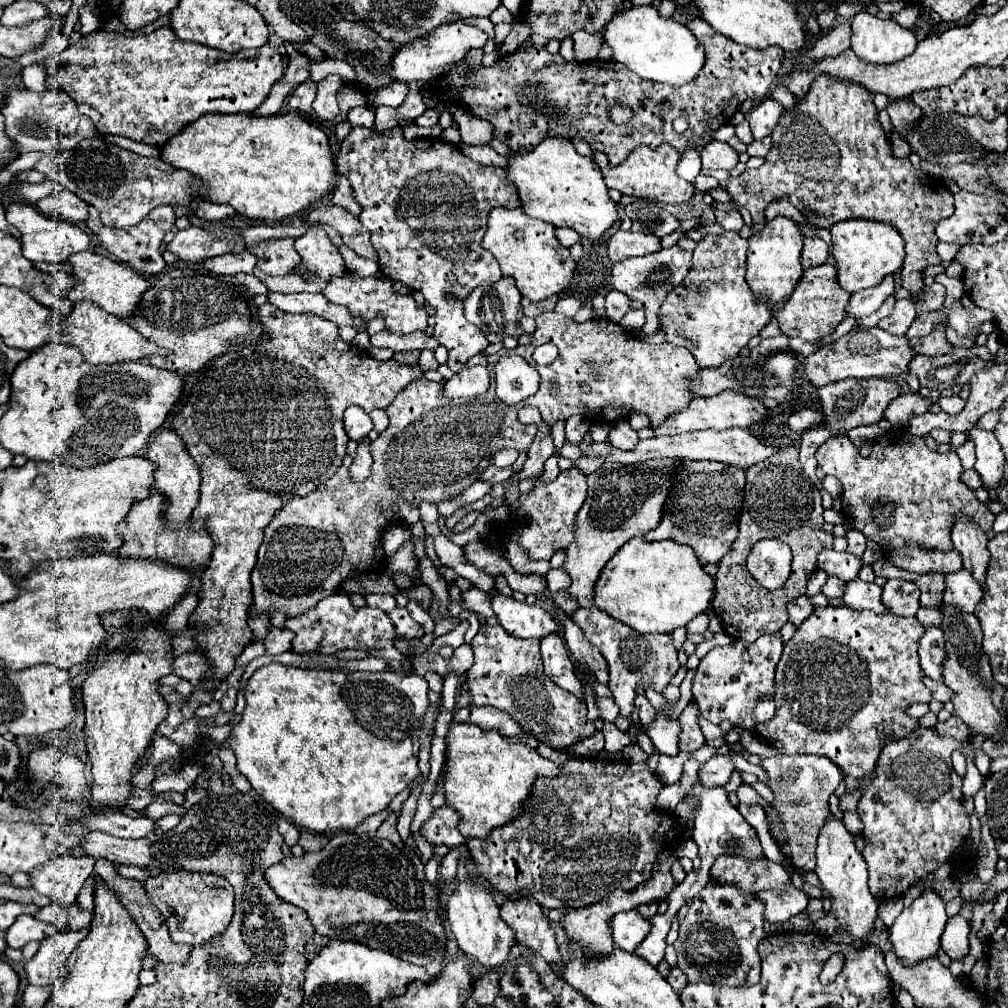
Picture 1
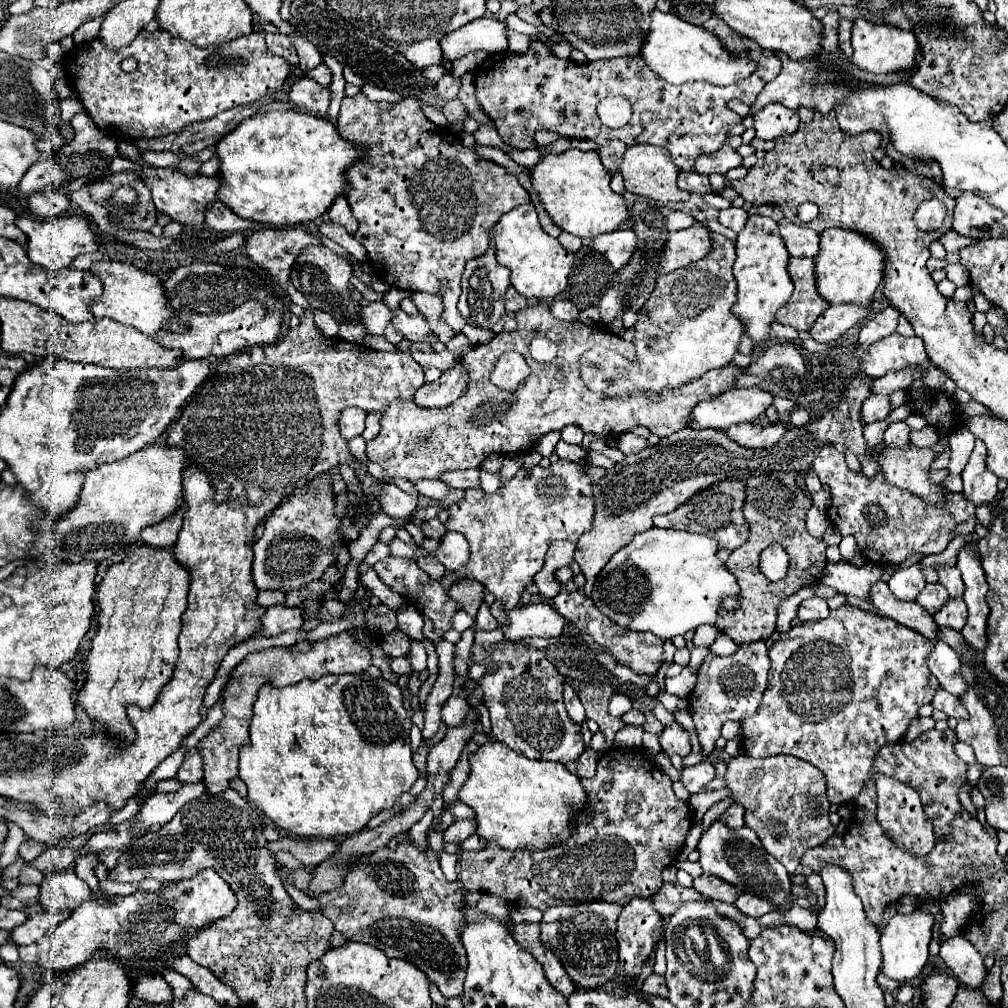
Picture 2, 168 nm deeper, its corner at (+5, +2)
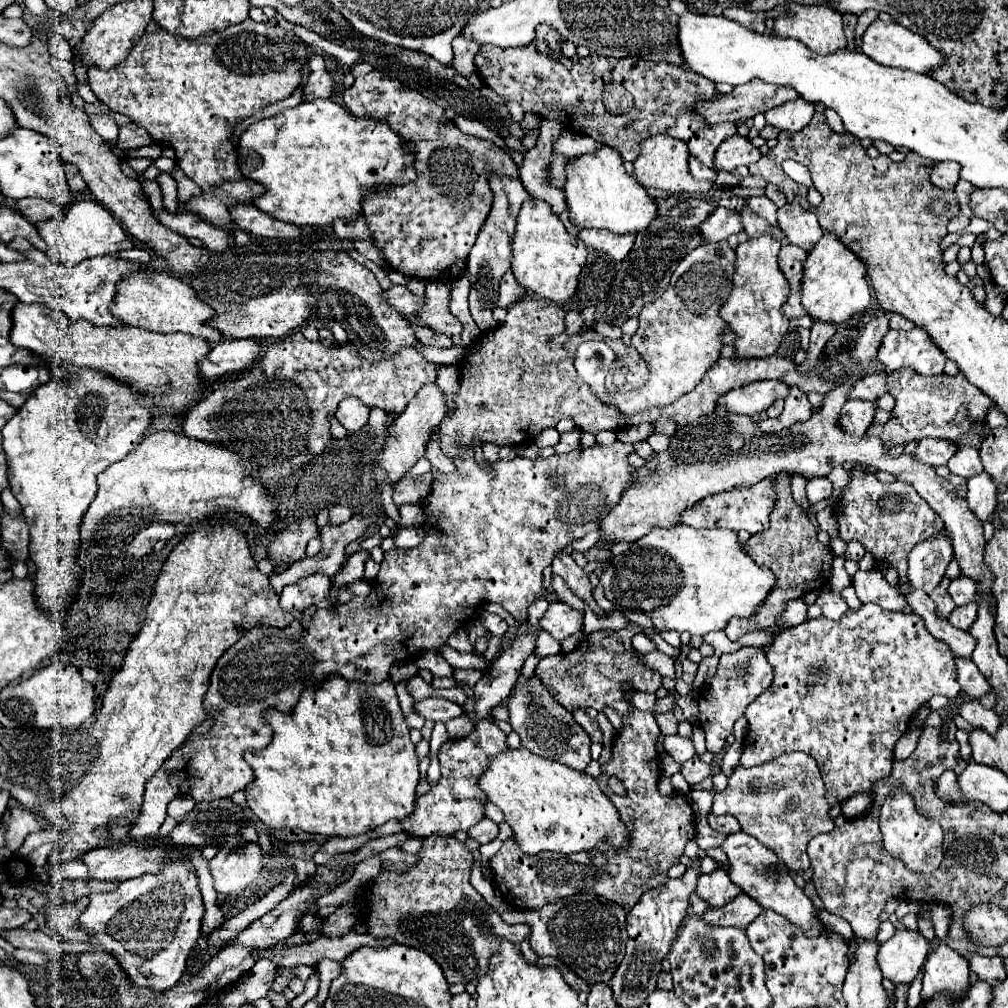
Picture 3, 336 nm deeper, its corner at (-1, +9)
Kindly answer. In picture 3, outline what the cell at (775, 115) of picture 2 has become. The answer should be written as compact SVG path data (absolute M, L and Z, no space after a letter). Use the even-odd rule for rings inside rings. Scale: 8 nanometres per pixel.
M790 101L780 107L774 107L766 113L768 125L774 125L776 129L786 129L786 131L802 131L814 115L814 105L808 101Z

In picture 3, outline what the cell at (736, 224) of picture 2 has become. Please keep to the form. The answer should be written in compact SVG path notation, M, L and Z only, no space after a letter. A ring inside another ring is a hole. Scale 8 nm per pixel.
M744 205L740 209L740 219L742 219L742 227L748 237L760 237L760 235L768 233L768 235L778 237L780 241L784 239L784 233L778 227L770 227L762 217L756 217L756 213L752 213L752 209L748 205Z

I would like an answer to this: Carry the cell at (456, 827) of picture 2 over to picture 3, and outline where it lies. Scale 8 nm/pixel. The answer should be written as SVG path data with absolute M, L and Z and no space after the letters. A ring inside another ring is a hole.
M488 817L480 819L474 827L468 829L468 837L474 839L474 841L478 841L480 845L492 841L496 835L498 835L498 825L494 821L490 821Z

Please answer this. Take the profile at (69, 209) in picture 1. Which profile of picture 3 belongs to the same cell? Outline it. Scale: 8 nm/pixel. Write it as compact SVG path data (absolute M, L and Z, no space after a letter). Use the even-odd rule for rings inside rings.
M28 197L28 199L20 199L16 203L16 209L30 221L30 223L38 223L38 221L46 221L46 219L58 219L64 215L64 211L60 207L56 207L52 201L42 201L38 197Z

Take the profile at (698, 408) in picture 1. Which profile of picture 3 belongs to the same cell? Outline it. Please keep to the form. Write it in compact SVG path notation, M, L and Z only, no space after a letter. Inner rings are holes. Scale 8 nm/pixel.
M754 381L754 385L742 385L742 389L734 389L730 393L726 393L726 397L718 399L720 407L730 409L730 413L736 415L756 415L766 411L776 399L784 399L788 395L788 387L782 381Z

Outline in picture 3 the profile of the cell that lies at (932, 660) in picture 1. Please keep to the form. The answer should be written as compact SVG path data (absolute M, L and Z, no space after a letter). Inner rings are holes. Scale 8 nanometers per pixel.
M956 657L954 663L956 663L956 681L960 683L962 691L968 693L968 697L972 699L980 699L990 689L986 677L982 677L974 661L968 657Z

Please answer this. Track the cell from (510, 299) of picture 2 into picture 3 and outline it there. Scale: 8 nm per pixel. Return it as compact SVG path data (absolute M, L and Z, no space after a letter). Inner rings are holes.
M508 271L502 277L502 283L500 283L500 299L498 299L498 305L500 307L510 307L518 299L522 299L524 295L526 295L526 289L522 285L518 285L518 281L514 279L514 275Z

